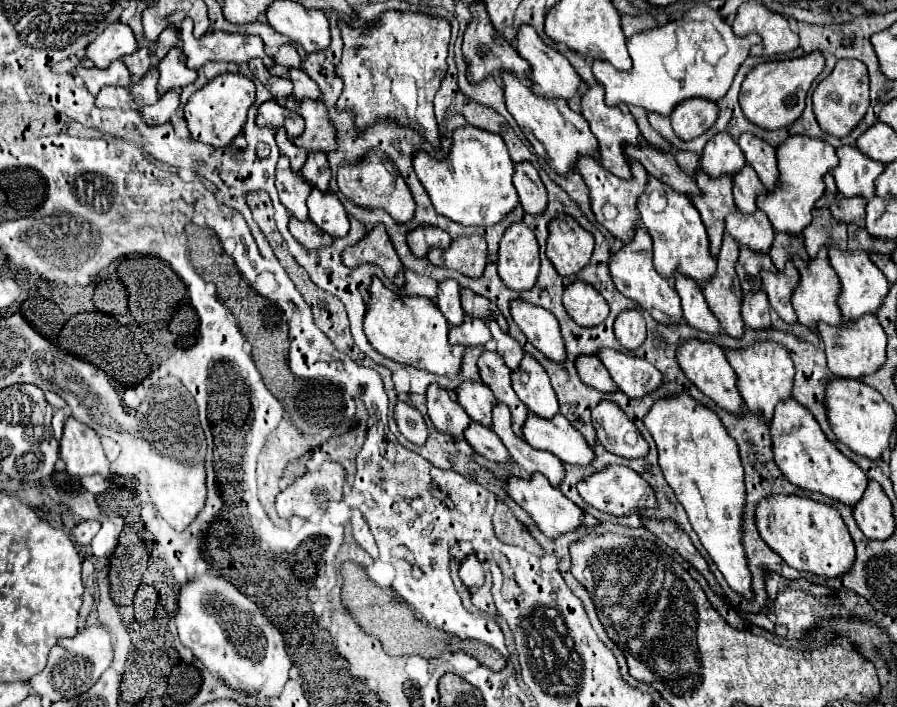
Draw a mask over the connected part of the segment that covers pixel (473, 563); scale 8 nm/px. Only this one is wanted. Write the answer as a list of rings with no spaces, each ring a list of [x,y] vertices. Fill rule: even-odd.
[[[474,554],[464,558],[464,562],[460,566],[460,580],[464,582],[464,586],[468,590],[476,590],[484,584],[484,568]]]

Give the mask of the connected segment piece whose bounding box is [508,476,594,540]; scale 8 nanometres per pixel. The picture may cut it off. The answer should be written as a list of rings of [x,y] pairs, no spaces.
[[[512,476],[508,480],[508,494],[510,498],[520,506],[524,508],[530,518],[534,520],[534,524],[538,526],[538,530],[548,536],[550,540],[556,540],[560,538],[562,534],[568,534],[568,532],[574,532],[576,528],[580,526],[594,526],[594,520],[586,516],[584,510],[580,510],[572,500],[568,500],[562,492],[556,492],[556,488],[552,488],[552,484],[548,484],[548,480],[544,480],[544,476],[532,476],[532,480],[522,480],[522,478],[516,478]]]

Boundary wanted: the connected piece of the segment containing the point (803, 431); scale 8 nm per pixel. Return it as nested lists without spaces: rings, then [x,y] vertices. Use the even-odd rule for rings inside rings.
[[[794,398],[786,400],[784,404],[778,404],[774,420],[770,422],[770,436],[772,436],[774,460],[782,470],[782,474],[794,486],[808,492],[818,492],[850,508],[854,508],[862,500],[868,486],[868,478],[864,476],[864,472],[824,436],[814,416]]]

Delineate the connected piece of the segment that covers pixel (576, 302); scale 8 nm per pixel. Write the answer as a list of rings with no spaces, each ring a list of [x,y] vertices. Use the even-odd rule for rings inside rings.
[[[580,280],[572,282],[564,290],[564,308],[570,318],[584,328],[598,326],[608,318],[608,302],[600,296],[596,288]]]

